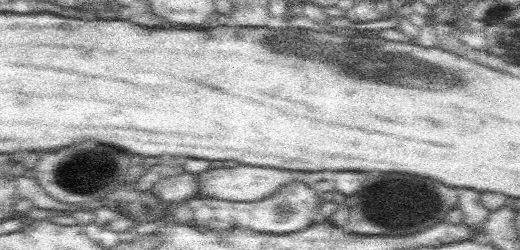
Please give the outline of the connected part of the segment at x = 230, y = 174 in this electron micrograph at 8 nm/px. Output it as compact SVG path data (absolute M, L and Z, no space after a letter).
M235 166L235 168L217 168L199 174L199 195L206 198L227 200L231 202L253 202L265 200L279 192L281 186L302 182L303 184L317 184L321 180L333 180L335 172L287 172L279 168L265 168L258 166Z

